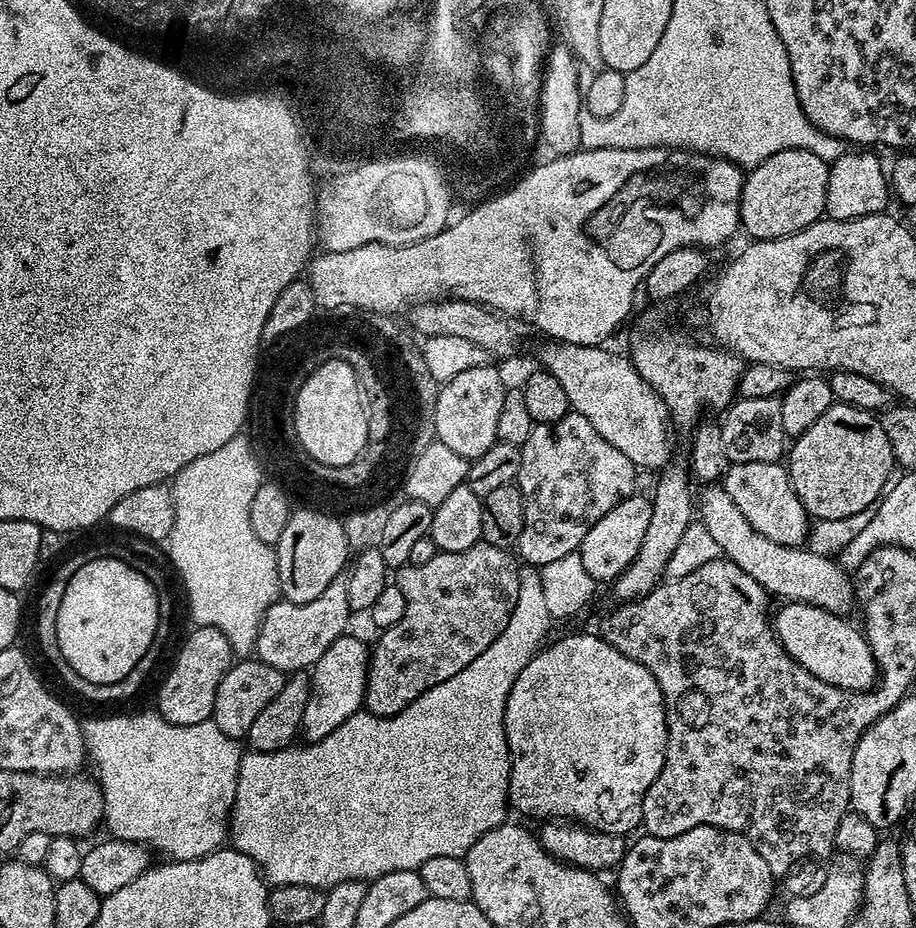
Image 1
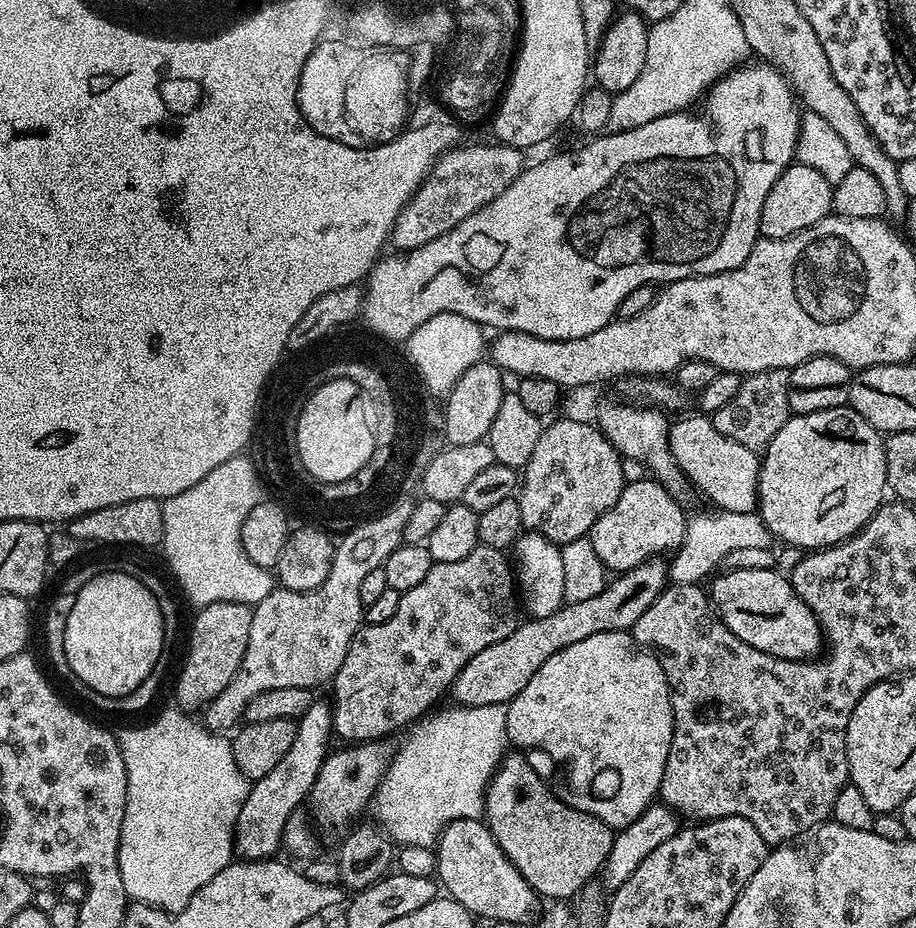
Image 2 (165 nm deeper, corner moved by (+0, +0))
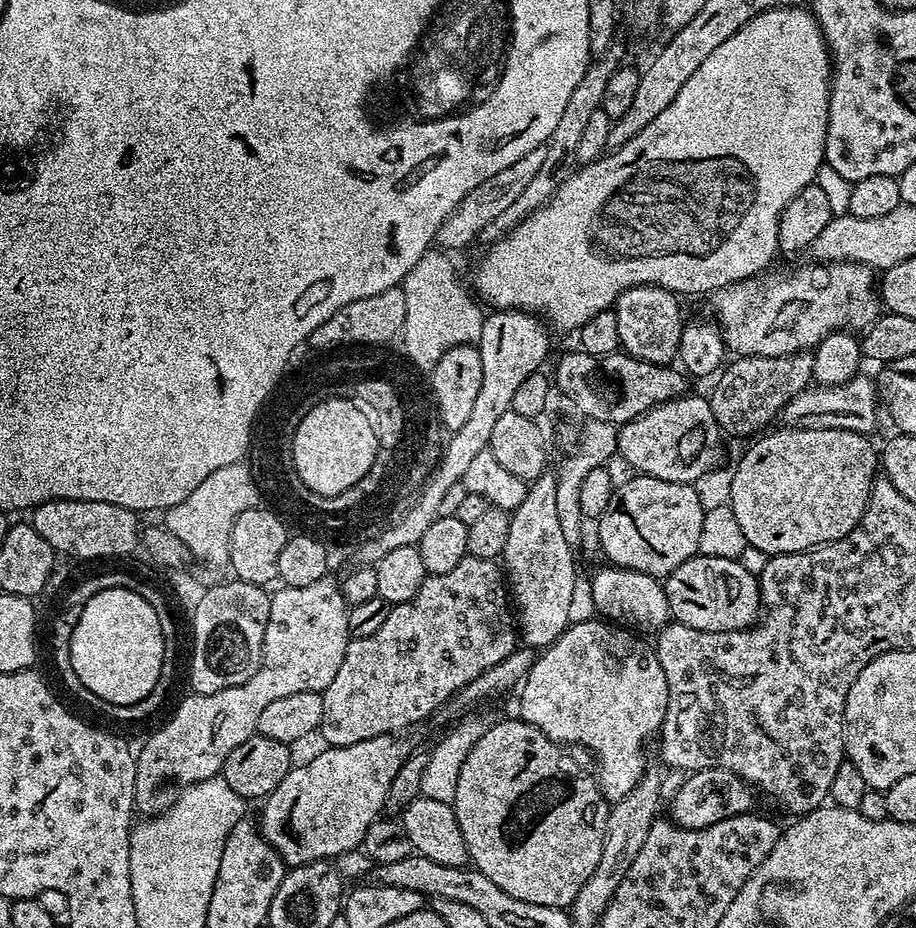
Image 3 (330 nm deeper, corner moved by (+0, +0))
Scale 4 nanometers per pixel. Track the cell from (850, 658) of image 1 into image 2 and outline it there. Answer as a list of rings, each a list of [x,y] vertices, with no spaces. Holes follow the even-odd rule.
[[[734,569],[711,577],[711,604],[730,633],[756,650],[783,660],[811,661],[822,652],[822,633],[818,618],[792,588],[783,571],[770,569]]]

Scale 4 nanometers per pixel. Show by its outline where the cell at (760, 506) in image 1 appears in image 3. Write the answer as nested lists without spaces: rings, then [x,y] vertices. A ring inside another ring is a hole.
[[[692,395],[654,406],[628,424],[619,425],[619,459],[624,459],[637,473],[679,484],[695,485],[696,480],[714,471],[720,464],[722,433],[714,418],[711,399]]]

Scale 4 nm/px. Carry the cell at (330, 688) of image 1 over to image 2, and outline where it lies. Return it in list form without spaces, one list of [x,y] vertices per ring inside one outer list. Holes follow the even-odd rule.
[[[313,699],[306,714],[296,721],[294,743],[278,761],[278,766],[274,766],[270,774],[251,781],[236,823],[234,852],[239,859],[266,860],[281,851],[286,822],[297,813],[299,808],[296,807],[307,801],[308,793],[318,778],[318,770],[322,770],[324,757],[330,751],[328,739],[333,739],[333,736],[331,703],[327,699]]]

